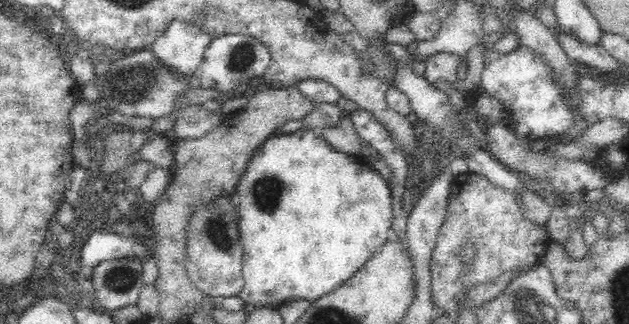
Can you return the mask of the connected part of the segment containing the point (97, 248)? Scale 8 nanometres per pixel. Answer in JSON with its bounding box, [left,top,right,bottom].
[78,229,148,267]

